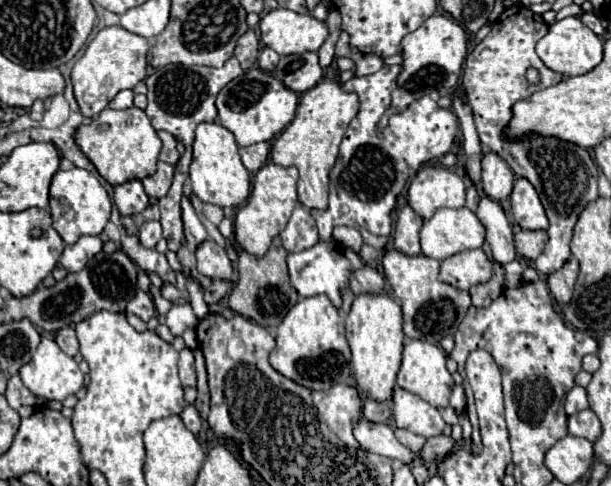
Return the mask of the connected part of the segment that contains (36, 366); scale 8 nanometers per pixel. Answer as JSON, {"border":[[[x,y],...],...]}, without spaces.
{"border":[[[42,338],[32,362],[20,368],[20,378],[34,396],[46,400],[64,400],[84,384],[78,362],[64,354],[52,338]]]}

